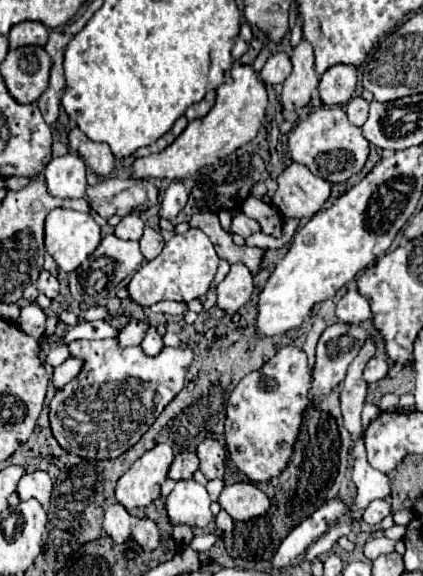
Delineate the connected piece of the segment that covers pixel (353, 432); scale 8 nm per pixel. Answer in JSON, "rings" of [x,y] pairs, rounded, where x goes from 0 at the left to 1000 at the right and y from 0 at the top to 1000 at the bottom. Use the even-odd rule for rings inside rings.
{"rings":[[[865,592],[842,623],[827,630],[818,658],[804,665],[804,710],[809,710],[809,727],[813,741],[827,752],[832,773],[846,766],[856,755],[856,703],[865,689],[865,661],[856,658],[856,641],[865,637],[870,623],[884,616],[889,602],[884,592]]]}

